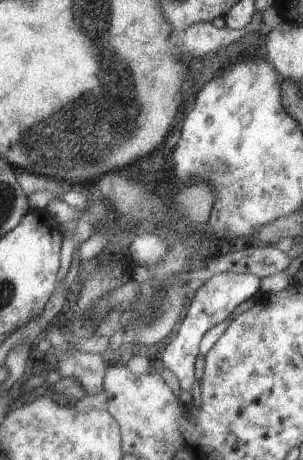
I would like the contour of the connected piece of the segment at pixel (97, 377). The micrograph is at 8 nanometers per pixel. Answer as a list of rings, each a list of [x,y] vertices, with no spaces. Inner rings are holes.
[[[76,349],[59,351],[56,371],[62,377],[77,380],[88,395],[101,394],[107,367],[100,353],[85,353]]]

